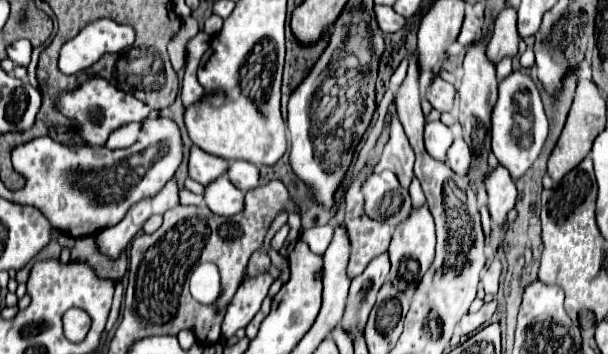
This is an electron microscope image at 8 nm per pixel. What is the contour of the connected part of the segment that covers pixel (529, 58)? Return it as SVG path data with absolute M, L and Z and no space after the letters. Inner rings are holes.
M531 36L524 40L527 43L527 49L525 53L521 55L520 62L521 62L521 67L528 68L535 63L535 56L533 52L533 44L534 44L535 38Z

